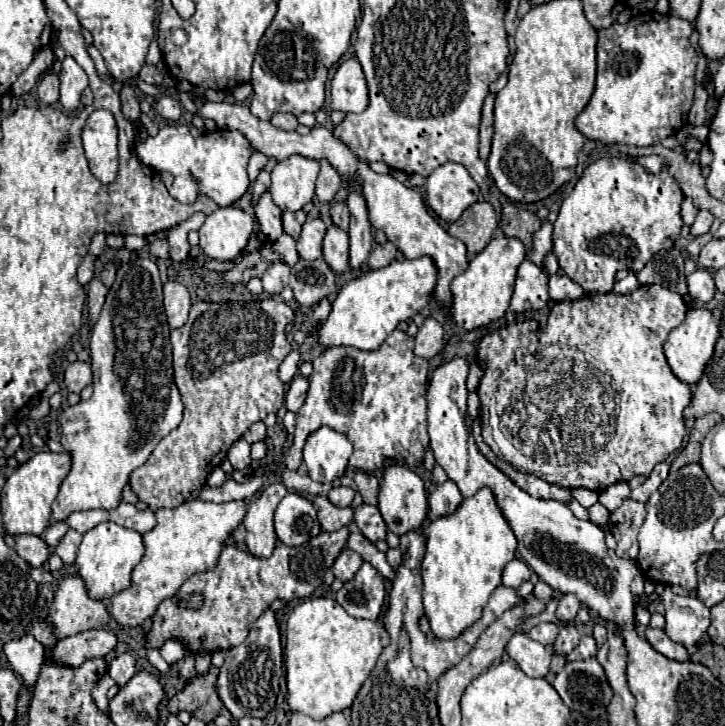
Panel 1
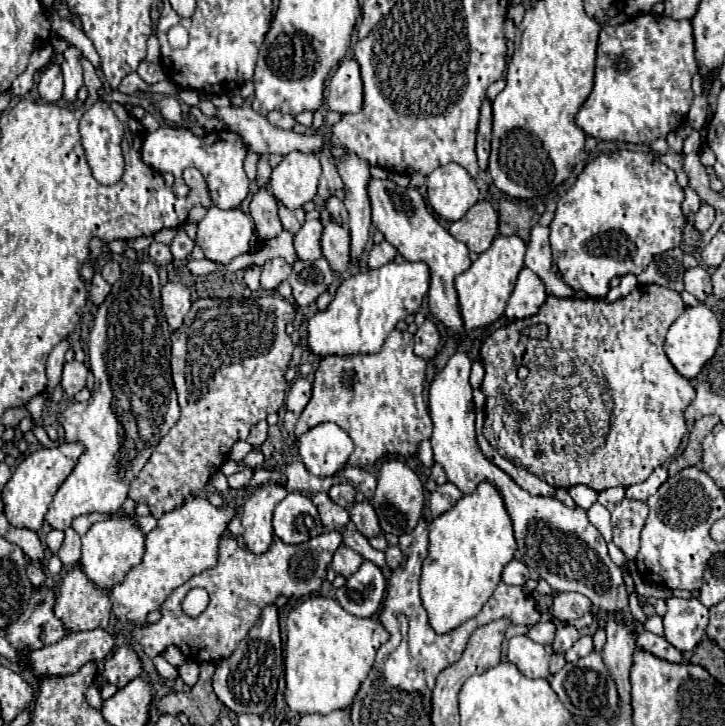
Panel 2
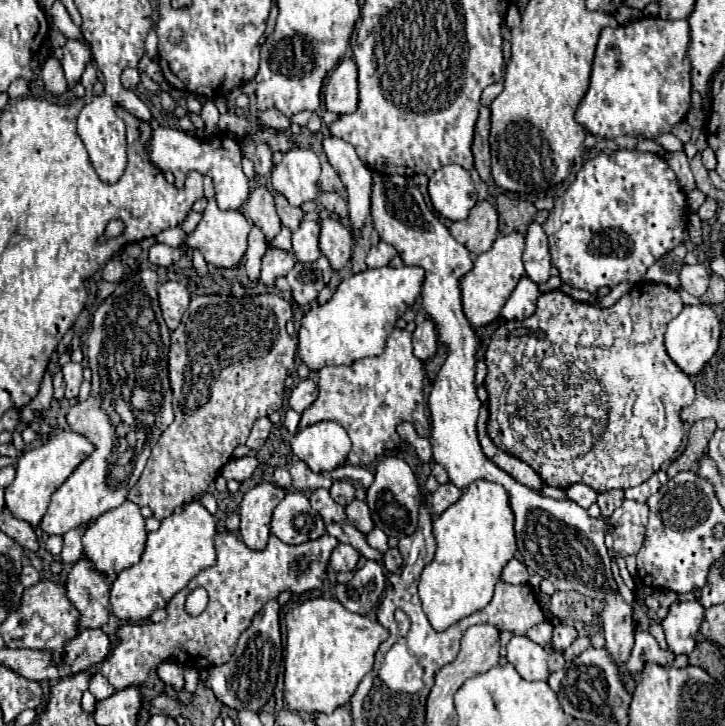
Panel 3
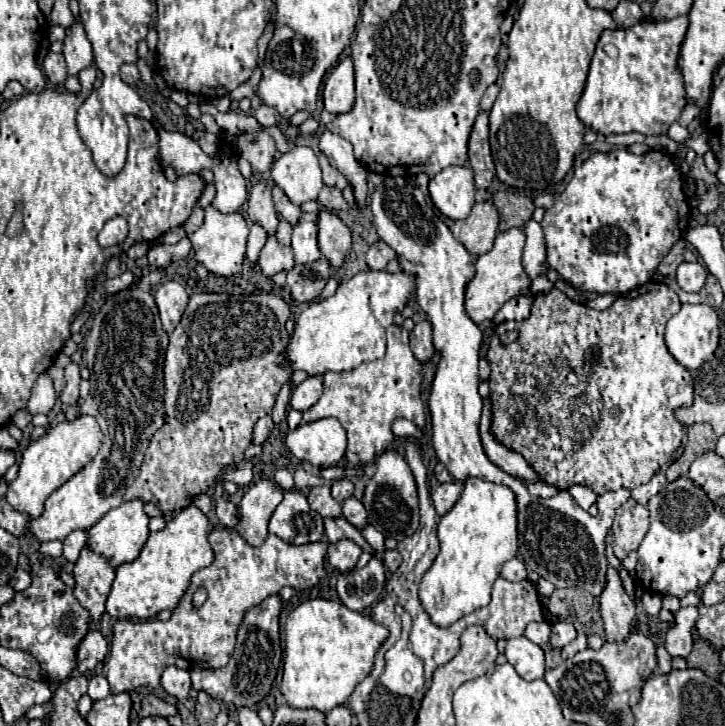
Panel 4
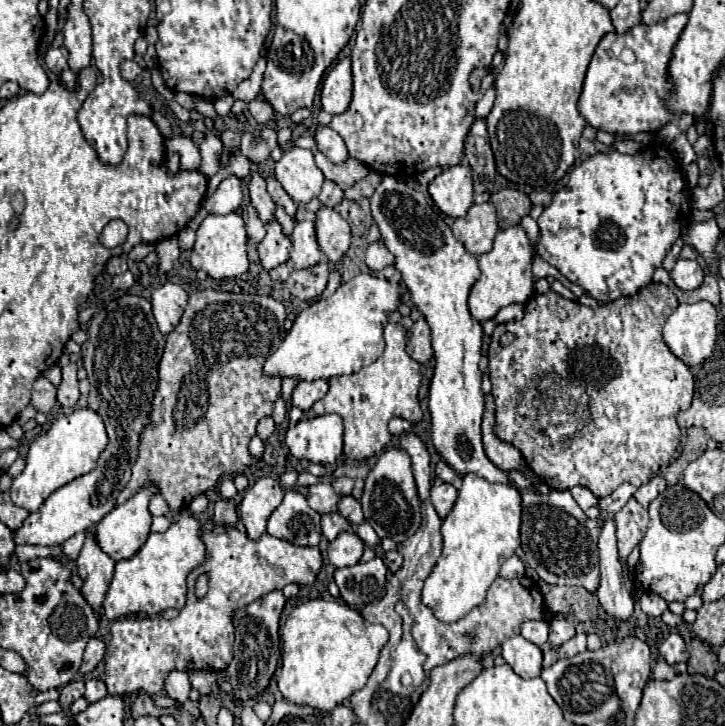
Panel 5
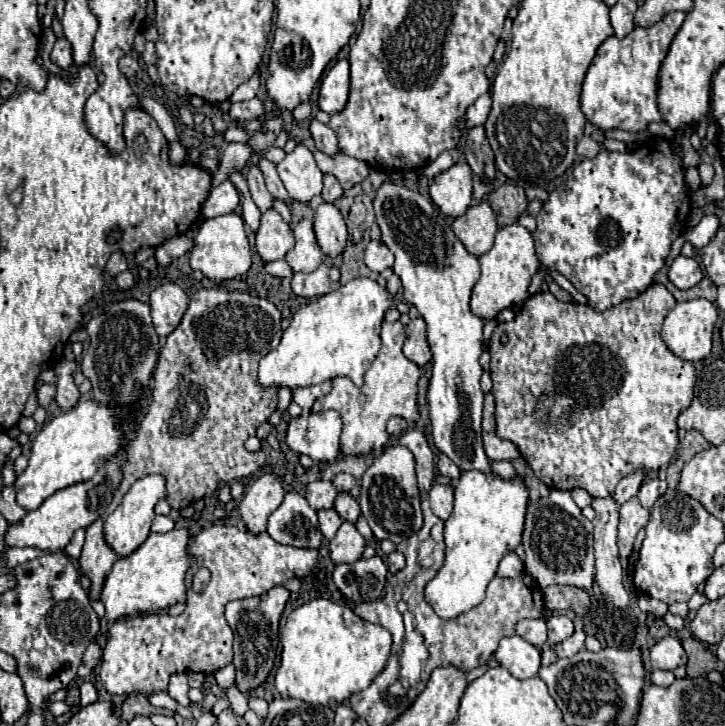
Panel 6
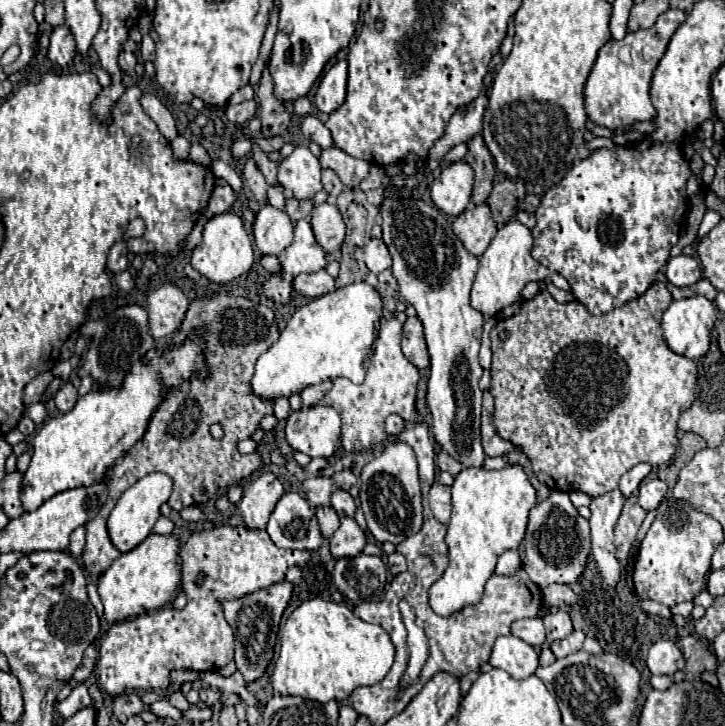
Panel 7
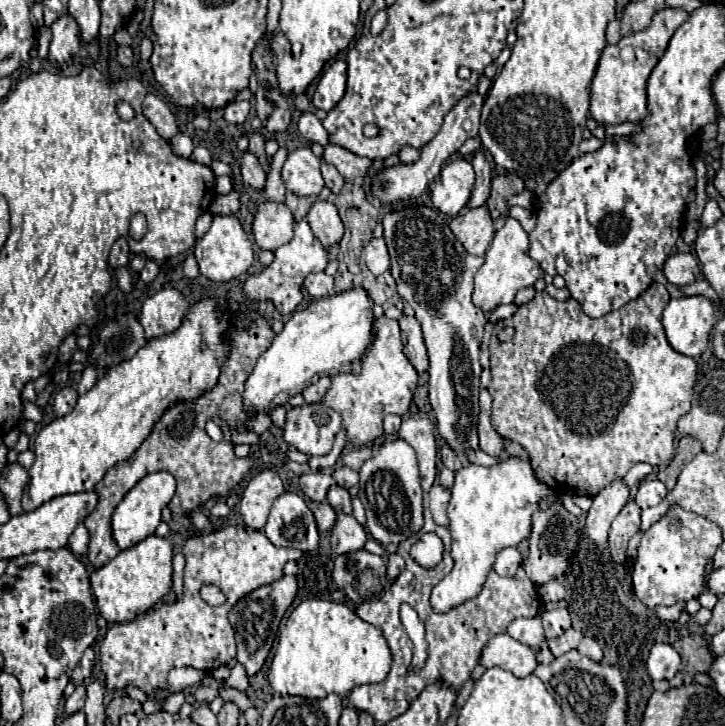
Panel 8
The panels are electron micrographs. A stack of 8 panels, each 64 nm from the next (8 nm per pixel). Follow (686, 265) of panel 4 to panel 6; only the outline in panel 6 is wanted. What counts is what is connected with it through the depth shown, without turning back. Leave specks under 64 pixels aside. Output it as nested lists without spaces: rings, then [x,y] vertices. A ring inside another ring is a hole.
[[[678,256],[674,264],[668,268],[670,282],[680,290],[694,288],[702,280],[702,276],[704,274],[702,274],[700,264],[694,258],[686,258],[686,256]]]

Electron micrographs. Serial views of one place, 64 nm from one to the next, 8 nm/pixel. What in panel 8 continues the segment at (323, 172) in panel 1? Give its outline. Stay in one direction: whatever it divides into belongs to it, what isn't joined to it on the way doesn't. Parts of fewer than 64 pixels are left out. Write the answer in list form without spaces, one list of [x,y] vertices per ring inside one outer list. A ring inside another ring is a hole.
[[[328,144],[326,150],[324,150],[324,156],[322,156],[328,164],[336,166],[336,170],[342,174],[342,178],[346,182],[356,182],[358,178],[364,178],[368,168],[372,166],[372,160],[368,158],[362,158],[362,156],[356,156],[336,144]]]

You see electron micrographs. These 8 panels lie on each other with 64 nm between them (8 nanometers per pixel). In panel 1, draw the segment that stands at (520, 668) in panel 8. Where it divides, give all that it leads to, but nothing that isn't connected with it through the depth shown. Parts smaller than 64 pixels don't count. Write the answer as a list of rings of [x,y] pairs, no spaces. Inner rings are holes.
[[[514,634],[506,646],[506,652],[528,676],[544,678],[548,674],[552,652],[526,634]]]

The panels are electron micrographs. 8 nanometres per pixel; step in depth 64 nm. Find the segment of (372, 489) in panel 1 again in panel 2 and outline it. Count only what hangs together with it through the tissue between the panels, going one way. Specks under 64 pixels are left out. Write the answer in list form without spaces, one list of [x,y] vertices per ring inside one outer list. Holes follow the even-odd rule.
[[[346,466],[340,472],[340,476],[350,480],[368,500],[372,498],[372,488],[376,488],[376,478],[368,470],[362,470],[362,468],[356,468],[356,466]]]

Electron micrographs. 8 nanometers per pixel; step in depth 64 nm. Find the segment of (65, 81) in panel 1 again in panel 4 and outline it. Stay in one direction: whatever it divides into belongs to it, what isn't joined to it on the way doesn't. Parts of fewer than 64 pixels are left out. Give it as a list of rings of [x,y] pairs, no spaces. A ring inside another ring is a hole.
[[[76,20],[66,30],[64,58],[66,58],[68,76],[78,76],[80,70],[84,70],[84,68],[88,68],[92,64],[92,44],[88,42],[84,26],[82,26],[80,20]]]

